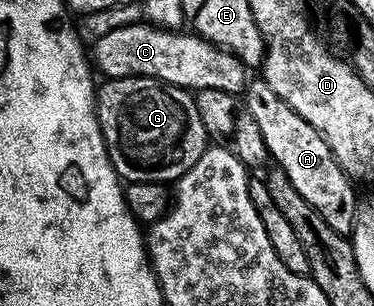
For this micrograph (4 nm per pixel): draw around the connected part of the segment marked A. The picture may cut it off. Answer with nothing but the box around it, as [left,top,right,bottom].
[242,80,357,235]

